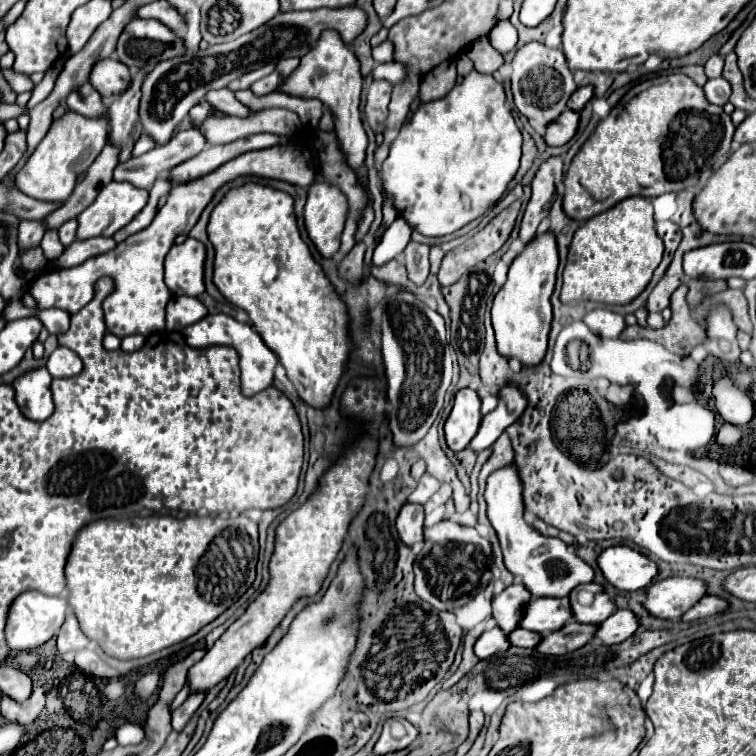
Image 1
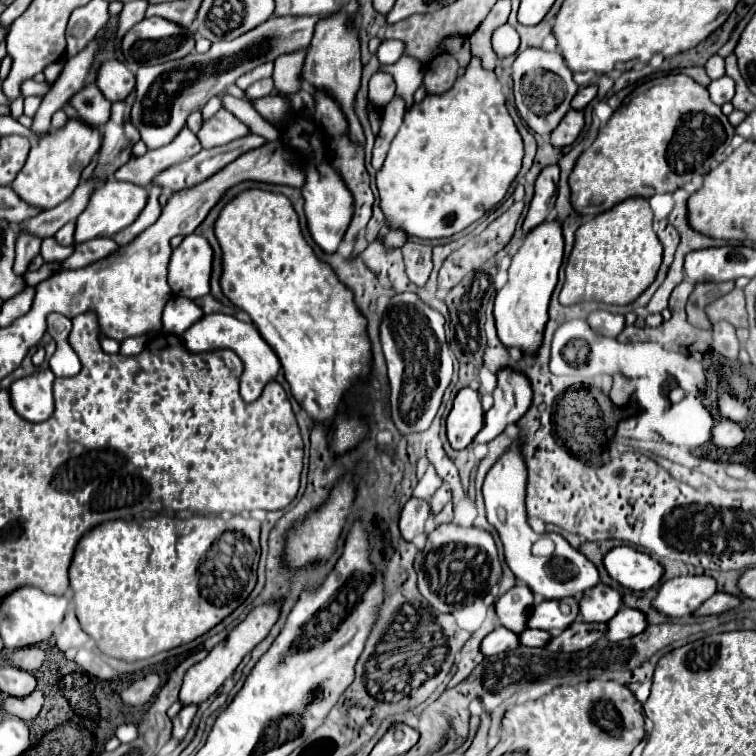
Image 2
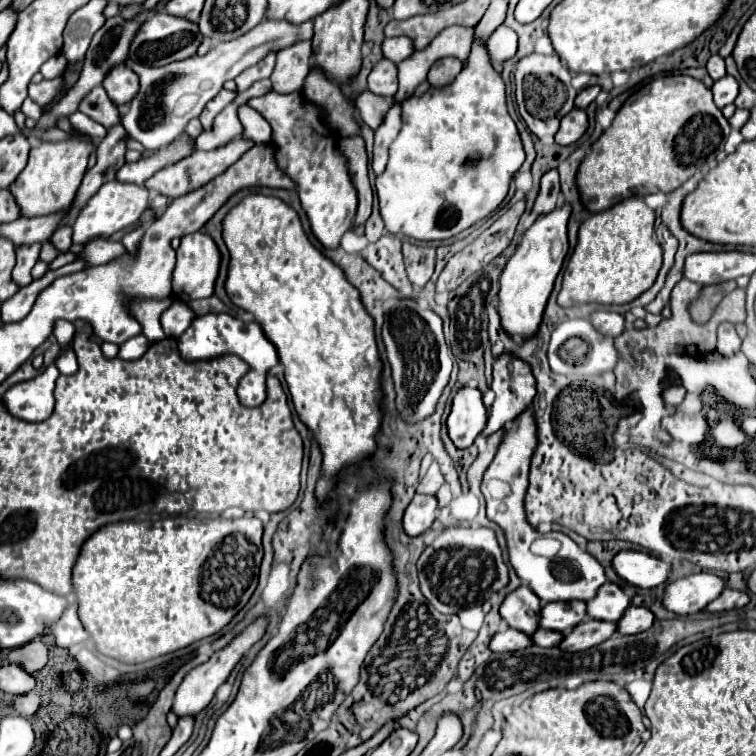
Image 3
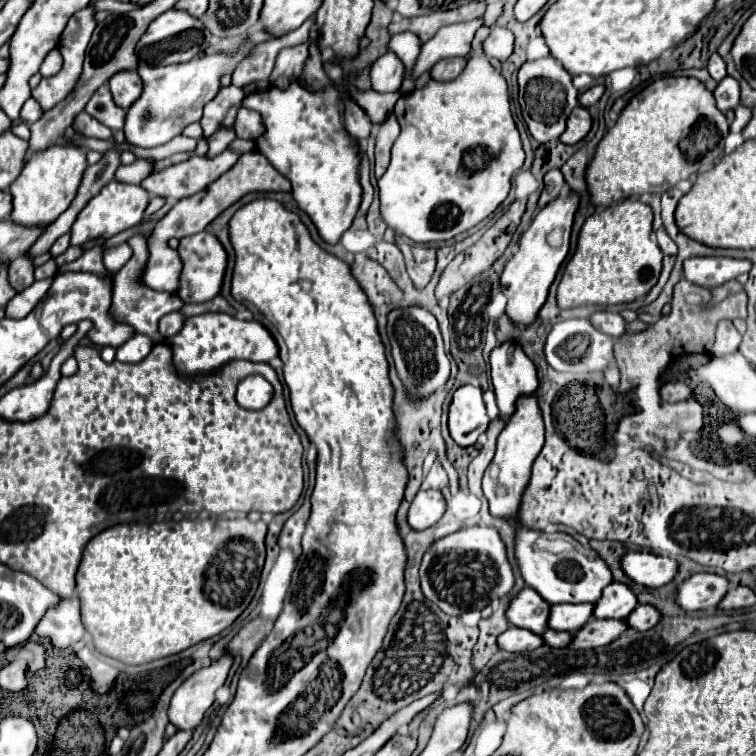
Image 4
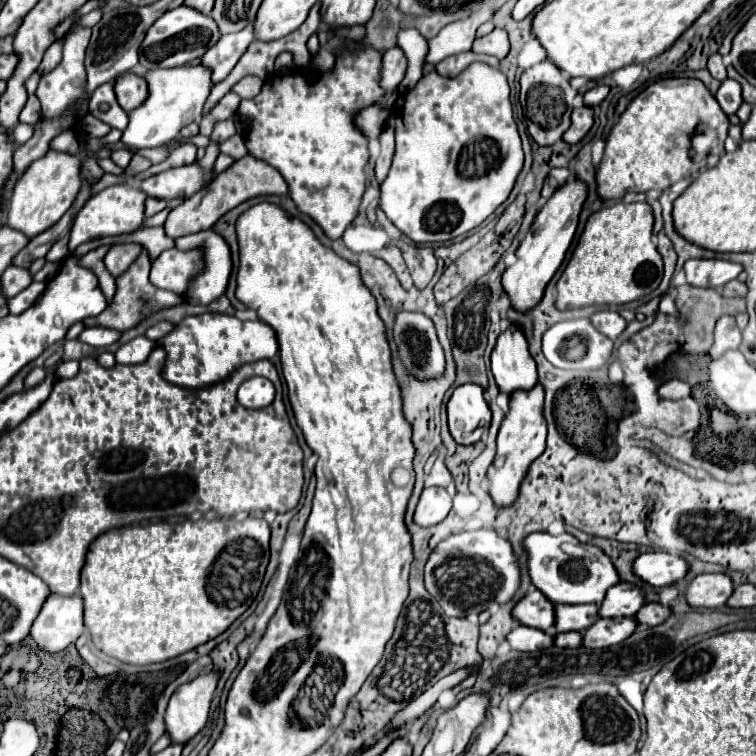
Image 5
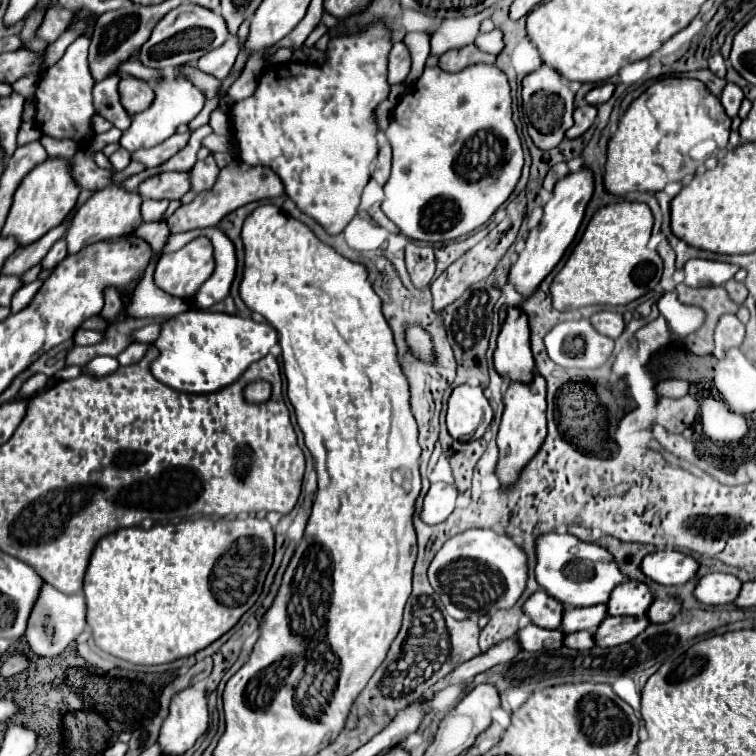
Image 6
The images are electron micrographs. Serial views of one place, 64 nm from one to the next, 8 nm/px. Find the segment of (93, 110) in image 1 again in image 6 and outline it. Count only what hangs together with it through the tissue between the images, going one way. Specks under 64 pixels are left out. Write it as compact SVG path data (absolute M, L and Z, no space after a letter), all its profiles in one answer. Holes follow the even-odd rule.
M118 72L108 74L108 78L94 84L94 108L96 114L110 120L118 130L126 130L131 124L131 117L120 104L118 84L122 76Z

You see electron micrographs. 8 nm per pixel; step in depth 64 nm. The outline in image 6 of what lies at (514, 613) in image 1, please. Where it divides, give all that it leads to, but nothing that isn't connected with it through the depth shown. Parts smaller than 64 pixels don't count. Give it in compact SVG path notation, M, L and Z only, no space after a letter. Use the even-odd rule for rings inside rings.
M538 590L534 592L526 604L524 604L524 612L532 618L532 622L540 628L548 628L548 630L554 630L554 628L560 628L562 626L562 612L564 612L564 606L552 598L548 592L544 590Z

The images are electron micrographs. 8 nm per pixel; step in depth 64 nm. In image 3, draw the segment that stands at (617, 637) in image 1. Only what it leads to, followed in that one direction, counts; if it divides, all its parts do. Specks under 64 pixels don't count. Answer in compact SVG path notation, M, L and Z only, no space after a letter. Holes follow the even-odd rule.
M630 606L624 612L622 622L618 624L618 632L622 634L640 634L644 630L648 630L654 622L654 614L644 608L644 606Z

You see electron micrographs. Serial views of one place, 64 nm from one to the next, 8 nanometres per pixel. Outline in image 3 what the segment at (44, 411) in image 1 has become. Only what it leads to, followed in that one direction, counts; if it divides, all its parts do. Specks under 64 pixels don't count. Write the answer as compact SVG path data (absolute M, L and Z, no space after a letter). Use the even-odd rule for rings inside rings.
M52 362L36 378L12 386L4 394L2 404L12 416L24 422L46 420L54 410L54 386L56 386L58 376L60 372L56 364Z

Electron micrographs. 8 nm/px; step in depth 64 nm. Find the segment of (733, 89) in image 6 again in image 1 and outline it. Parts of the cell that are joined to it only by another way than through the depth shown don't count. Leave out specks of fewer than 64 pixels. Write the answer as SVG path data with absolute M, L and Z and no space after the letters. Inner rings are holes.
M714 78L704 84L704 92L706 92L708 102L712 102L716 106L724 106L732 94L732 86L726 78Z

